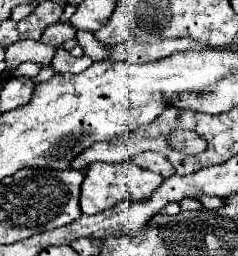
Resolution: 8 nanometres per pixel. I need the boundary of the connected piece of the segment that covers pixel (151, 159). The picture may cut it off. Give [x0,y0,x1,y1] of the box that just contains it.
[128,152,174,178]

